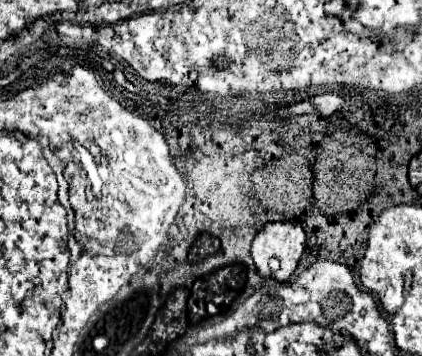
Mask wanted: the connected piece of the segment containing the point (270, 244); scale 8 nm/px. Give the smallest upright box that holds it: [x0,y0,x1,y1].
[251,221,305,281]

